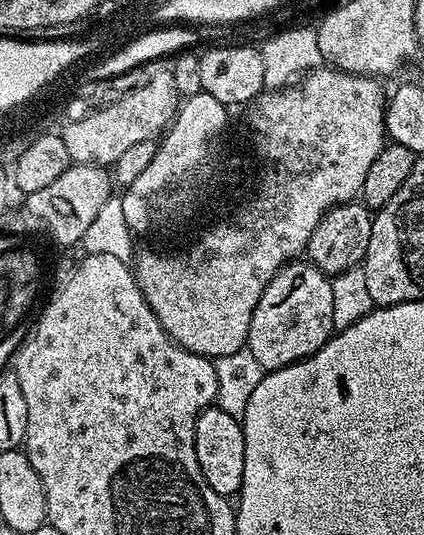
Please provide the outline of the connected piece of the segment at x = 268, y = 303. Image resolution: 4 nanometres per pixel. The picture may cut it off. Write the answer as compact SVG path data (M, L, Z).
M293 260L274 276L250 320L246 349L258 360L260 370L281 370L311 358L334 333L332 278L308 260Z

